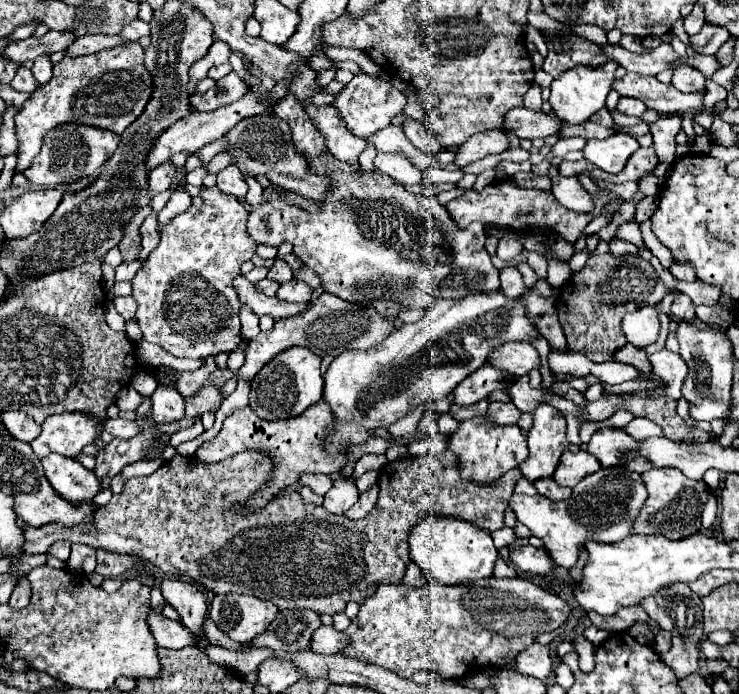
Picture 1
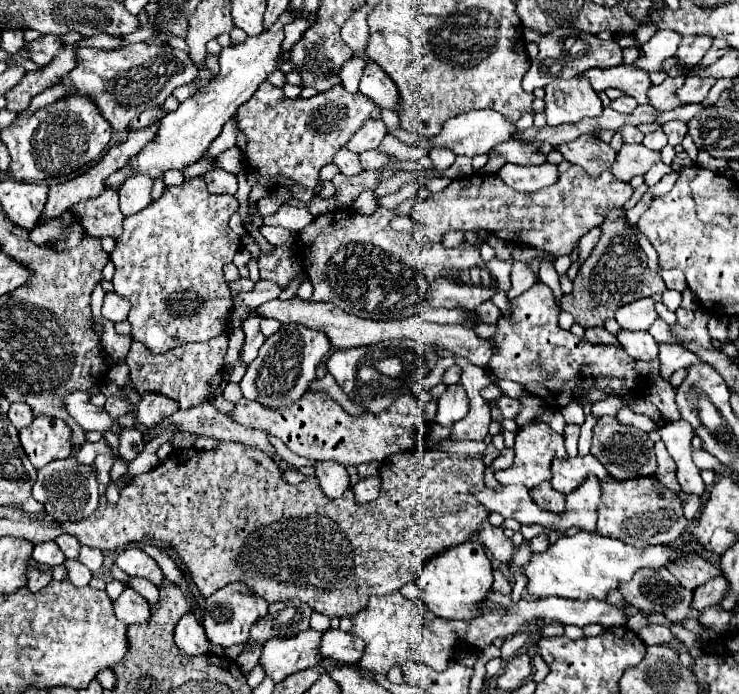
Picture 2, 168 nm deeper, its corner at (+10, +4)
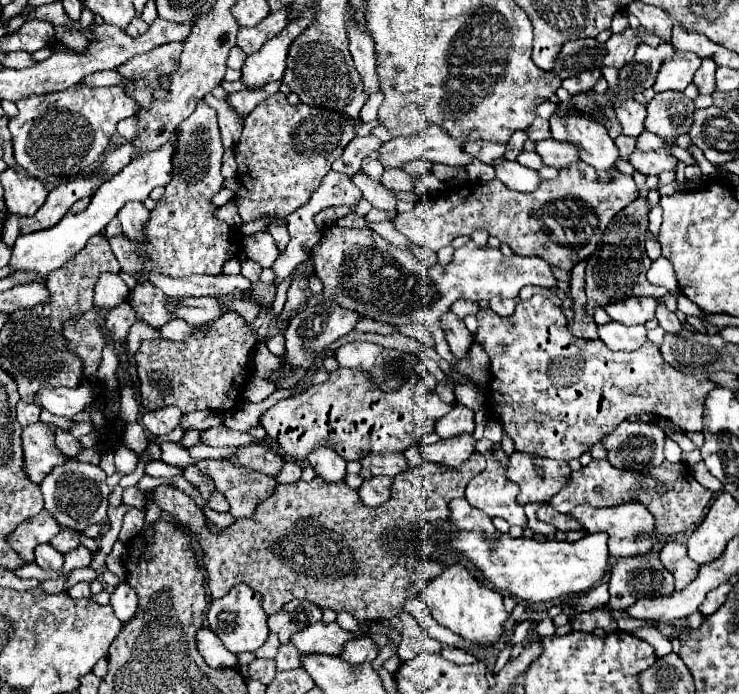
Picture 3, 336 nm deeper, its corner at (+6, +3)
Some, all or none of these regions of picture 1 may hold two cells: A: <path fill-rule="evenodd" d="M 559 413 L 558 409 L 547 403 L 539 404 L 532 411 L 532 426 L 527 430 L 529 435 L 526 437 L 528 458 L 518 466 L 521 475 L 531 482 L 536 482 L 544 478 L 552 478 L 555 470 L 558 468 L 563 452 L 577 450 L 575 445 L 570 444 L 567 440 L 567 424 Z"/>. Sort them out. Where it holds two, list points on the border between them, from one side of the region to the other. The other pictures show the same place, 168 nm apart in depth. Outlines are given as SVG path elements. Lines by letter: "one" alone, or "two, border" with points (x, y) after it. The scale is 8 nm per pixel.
A: one

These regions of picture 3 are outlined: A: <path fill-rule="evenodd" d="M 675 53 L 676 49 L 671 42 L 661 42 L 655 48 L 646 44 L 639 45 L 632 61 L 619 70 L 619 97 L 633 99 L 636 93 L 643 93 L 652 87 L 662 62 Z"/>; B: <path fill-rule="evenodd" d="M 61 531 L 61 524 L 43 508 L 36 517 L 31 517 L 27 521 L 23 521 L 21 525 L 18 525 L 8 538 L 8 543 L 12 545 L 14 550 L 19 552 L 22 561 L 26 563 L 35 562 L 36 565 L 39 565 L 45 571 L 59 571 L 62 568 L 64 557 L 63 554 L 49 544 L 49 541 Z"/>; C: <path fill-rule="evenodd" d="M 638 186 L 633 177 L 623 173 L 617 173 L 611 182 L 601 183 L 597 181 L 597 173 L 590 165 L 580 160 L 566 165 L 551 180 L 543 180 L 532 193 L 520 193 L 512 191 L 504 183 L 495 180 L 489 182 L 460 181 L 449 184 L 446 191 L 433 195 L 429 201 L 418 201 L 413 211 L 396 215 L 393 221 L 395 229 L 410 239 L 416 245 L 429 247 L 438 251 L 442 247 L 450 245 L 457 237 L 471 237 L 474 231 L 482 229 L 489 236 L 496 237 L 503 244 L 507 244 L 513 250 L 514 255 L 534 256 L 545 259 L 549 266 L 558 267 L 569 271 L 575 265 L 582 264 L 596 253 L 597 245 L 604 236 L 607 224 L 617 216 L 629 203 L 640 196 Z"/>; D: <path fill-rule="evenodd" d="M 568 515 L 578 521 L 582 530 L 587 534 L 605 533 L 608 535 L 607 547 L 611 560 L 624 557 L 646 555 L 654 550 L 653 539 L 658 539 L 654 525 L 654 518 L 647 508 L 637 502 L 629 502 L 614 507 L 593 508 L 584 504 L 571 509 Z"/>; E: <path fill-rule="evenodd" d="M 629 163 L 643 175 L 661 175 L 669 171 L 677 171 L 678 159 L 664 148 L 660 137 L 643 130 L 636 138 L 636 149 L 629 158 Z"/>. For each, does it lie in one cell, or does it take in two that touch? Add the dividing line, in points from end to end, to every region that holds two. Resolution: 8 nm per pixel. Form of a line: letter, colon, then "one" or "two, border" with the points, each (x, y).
A: one
B: two, border (48, 544), (40, 543), (34, 549), (34, 561)
C: one
D: one
E: two, border (663, 148), (649, 150), (636, 149)

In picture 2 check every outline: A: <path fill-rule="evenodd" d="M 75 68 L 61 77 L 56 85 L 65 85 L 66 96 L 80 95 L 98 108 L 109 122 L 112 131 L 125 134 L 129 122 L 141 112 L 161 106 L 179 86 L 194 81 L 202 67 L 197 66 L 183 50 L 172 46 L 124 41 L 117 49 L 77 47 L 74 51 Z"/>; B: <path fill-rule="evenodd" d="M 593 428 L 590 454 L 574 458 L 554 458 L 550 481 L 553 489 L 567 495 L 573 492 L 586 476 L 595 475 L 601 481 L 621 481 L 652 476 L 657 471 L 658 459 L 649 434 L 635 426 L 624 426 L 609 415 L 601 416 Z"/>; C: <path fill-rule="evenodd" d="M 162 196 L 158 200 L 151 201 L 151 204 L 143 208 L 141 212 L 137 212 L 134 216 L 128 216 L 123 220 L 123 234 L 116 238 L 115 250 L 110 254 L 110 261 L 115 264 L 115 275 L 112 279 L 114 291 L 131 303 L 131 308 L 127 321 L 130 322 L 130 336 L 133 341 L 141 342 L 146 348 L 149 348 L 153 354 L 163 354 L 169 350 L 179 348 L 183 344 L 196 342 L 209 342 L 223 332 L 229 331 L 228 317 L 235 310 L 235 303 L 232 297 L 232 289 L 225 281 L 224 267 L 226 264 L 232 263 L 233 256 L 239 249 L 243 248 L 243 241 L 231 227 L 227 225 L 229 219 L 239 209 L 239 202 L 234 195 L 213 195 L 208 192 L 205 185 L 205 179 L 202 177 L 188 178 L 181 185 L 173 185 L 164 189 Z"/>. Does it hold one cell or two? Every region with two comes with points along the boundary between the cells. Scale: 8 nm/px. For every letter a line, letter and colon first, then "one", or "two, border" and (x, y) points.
A: one
B: two, border (590, 454), (604, 467), (614, 480)
C: one

